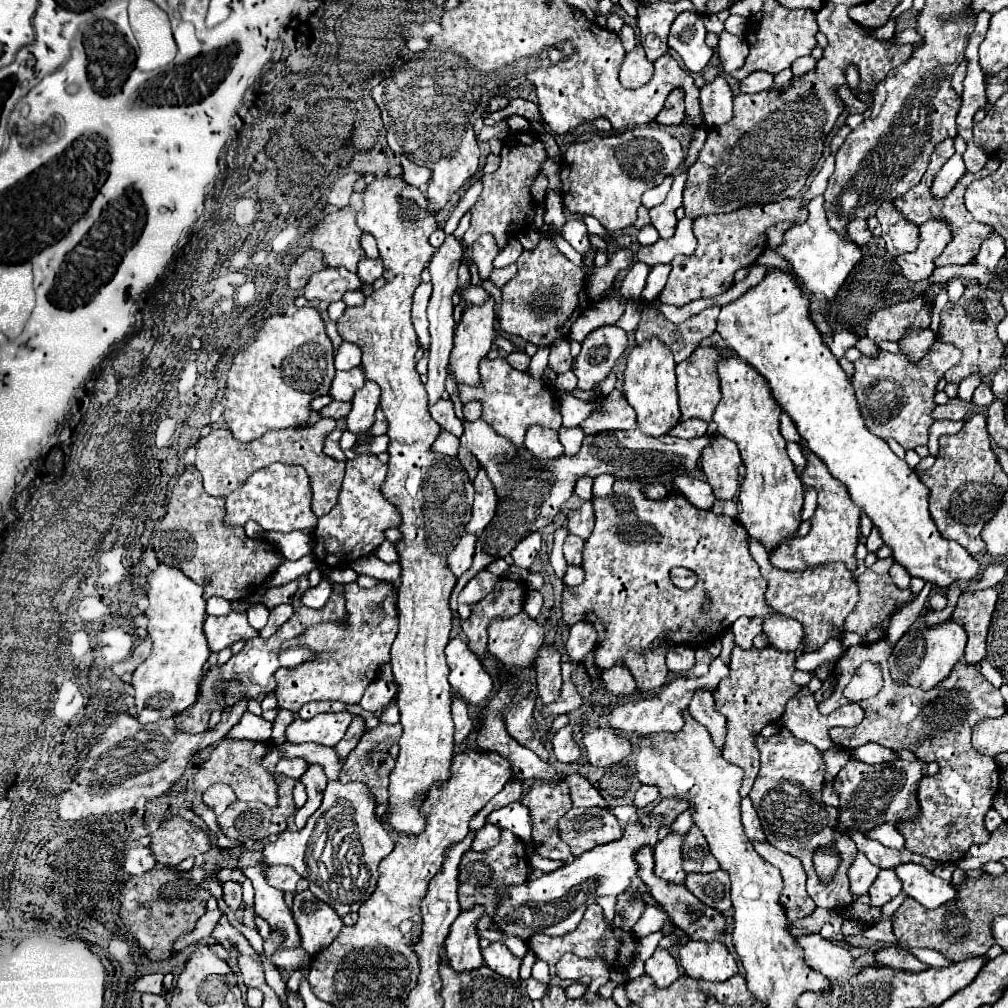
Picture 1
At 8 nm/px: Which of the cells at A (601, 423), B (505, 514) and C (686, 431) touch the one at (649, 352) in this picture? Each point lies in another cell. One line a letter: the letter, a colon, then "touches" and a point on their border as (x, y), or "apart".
A: touches (630, 406)
B: touches (649, 434)
C: touches (672, 427)

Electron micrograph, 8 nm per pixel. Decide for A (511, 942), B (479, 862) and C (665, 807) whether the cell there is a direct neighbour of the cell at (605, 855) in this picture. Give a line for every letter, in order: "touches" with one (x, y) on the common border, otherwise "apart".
A: touches (518, 937)
B: touches (496, 898)
C: touches (660, 816)

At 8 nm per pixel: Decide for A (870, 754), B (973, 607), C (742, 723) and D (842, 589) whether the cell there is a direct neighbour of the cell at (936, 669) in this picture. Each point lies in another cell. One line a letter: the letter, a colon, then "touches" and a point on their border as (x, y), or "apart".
A: apart
B: touches (965, 633)
C: apart
D: apart

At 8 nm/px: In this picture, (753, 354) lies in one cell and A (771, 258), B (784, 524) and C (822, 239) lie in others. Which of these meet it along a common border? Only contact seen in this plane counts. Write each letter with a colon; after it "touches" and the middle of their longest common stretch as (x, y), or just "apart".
A: touches (779, 269)
B: touches (759, 373)
C: touches (801, 282)

